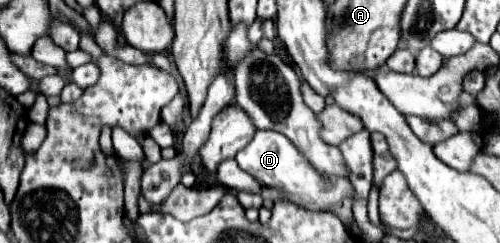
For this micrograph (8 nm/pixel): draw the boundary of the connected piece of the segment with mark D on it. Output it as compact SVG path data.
M257 130L255 138L251 140L251 144L245 150L237 152L235 160L241 166L241 170L249 172L261 184L279 190L289 202L293 202L293 204L297 204L301 208L307 208L311 212L325 212L325 210L333 208L335 204L339 204L345 198L355 200L355 188L347 178L341 178L333 186L327 186L325 178L321 176L321 172L317 172L301 156L301 152L297 152L293 148L293 144L289 144L287 138L283 134L279 134L279 132Z

